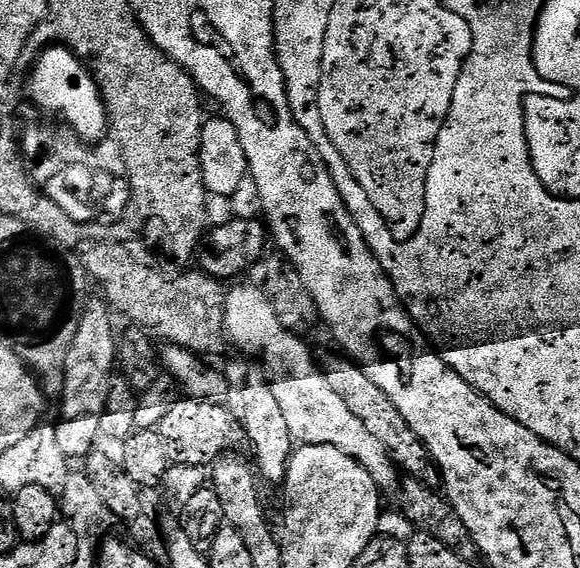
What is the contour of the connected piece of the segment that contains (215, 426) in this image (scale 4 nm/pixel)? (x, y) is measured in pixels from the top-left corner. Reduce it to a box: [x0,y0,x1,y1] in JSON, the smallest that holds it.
[157,397,240,467]

